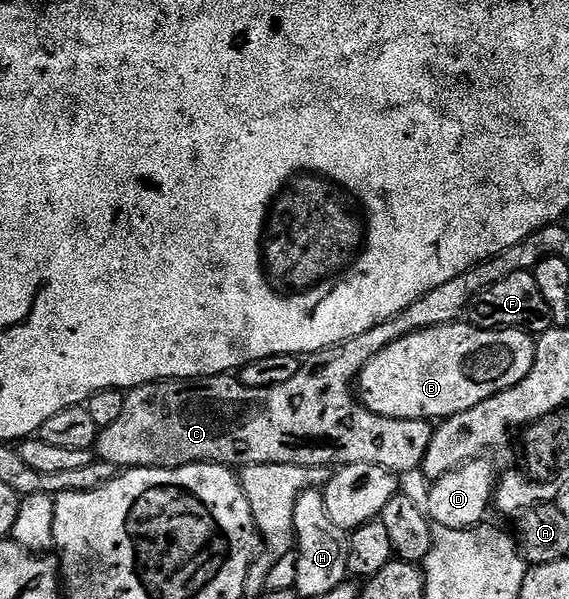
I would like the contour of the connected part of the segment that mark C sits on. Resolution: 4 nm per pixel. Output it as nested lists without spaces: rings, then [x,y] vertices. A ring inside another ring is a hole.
[[[413,305],[391,321],[372,327],[372,331],[364,331],[364,335],[356,335],[344,343],[309,354],[308,363],[303,364],[302,369],[296,371],[296,376],[288,379],[288,383],[280,383],[280,387],[246,387],[234,375],[171,379],[140,385],[126,393],[120,419],[116,419],[112,427],[99,432],[97,456],[110,465],[126,469],[179,469],[199,463],[227,467],[260,463],[341,467],[352,463],[372,463],[395,475],[421,469],[424,455],[434,438],[435,426],[416,419],[396,419],[368,411],[352,388],[362,368],[381,349],[423,328],[420,310],[418,305]],[[138,433],[142,433],[143,439],[150,441],[150,445],[142,445]]]

